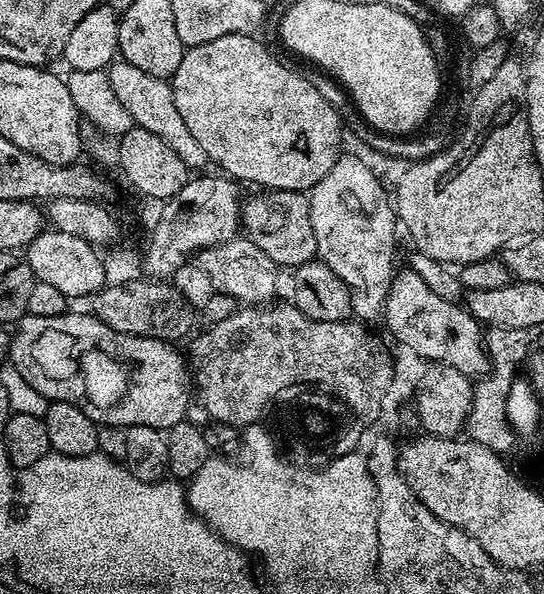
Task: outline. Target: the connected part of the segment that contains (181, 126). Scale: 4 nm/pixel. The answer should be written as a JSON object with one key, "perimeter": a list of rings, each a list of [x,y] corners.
{"perimeter":[[[121,59],[112,62],[108,72],[112,91],[116,91],[120,103],[127,108],[128,115],[132,115],[135,126],[160,135],[160,139],[164,139],[164,143],[168,143],[168,147],[172,147],[172,151],[176,151],[176,155],[184,159],[184,163],[191,171],[205,170],[202,168],[208,165],[206,152],[193,137],[190,128],[185,125],[180,111],[176,111],[173,84],[167,78],[148,75],[148,71],[140,71],[140,67],[132,67],[132,63]]]}

